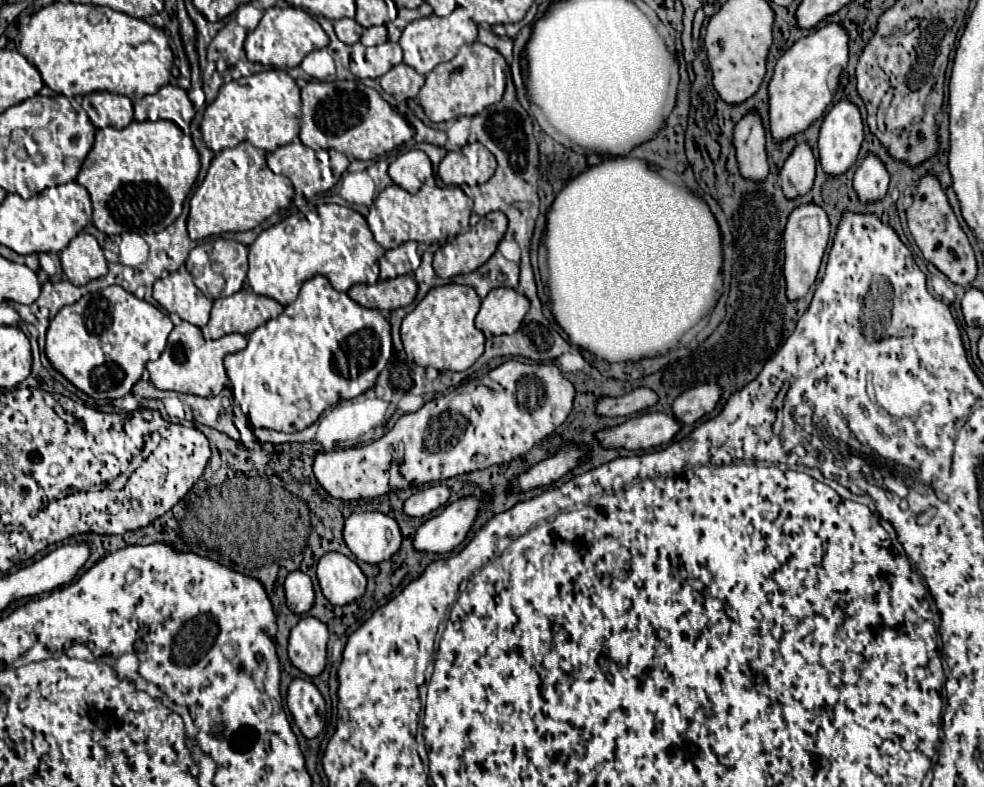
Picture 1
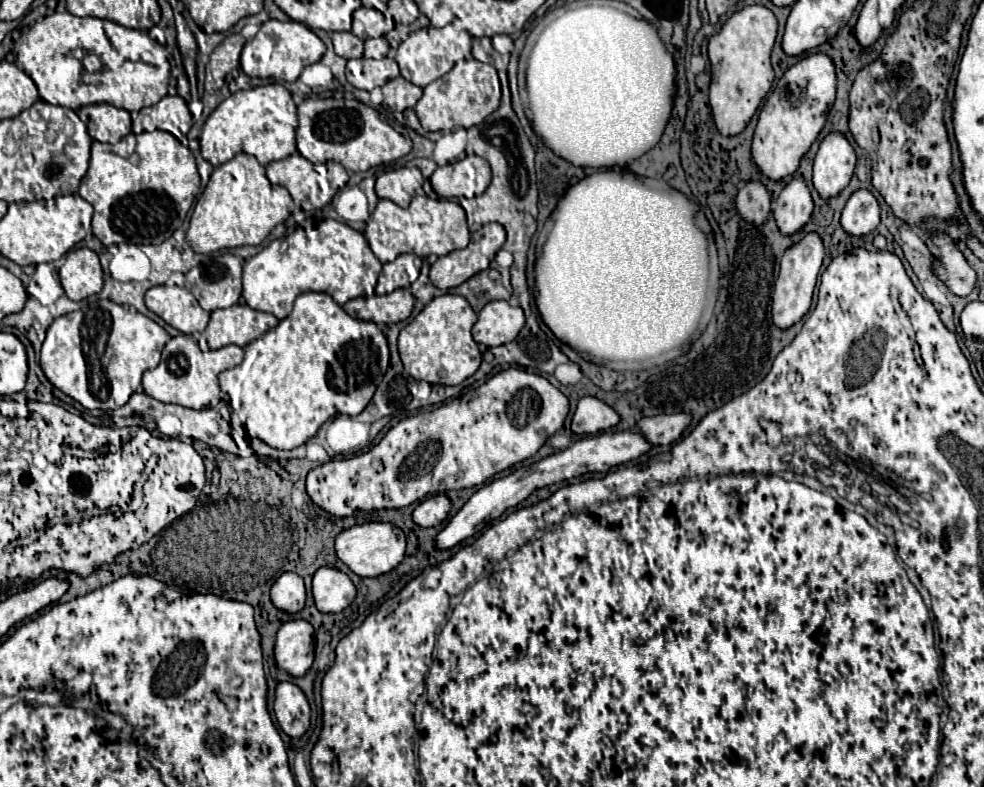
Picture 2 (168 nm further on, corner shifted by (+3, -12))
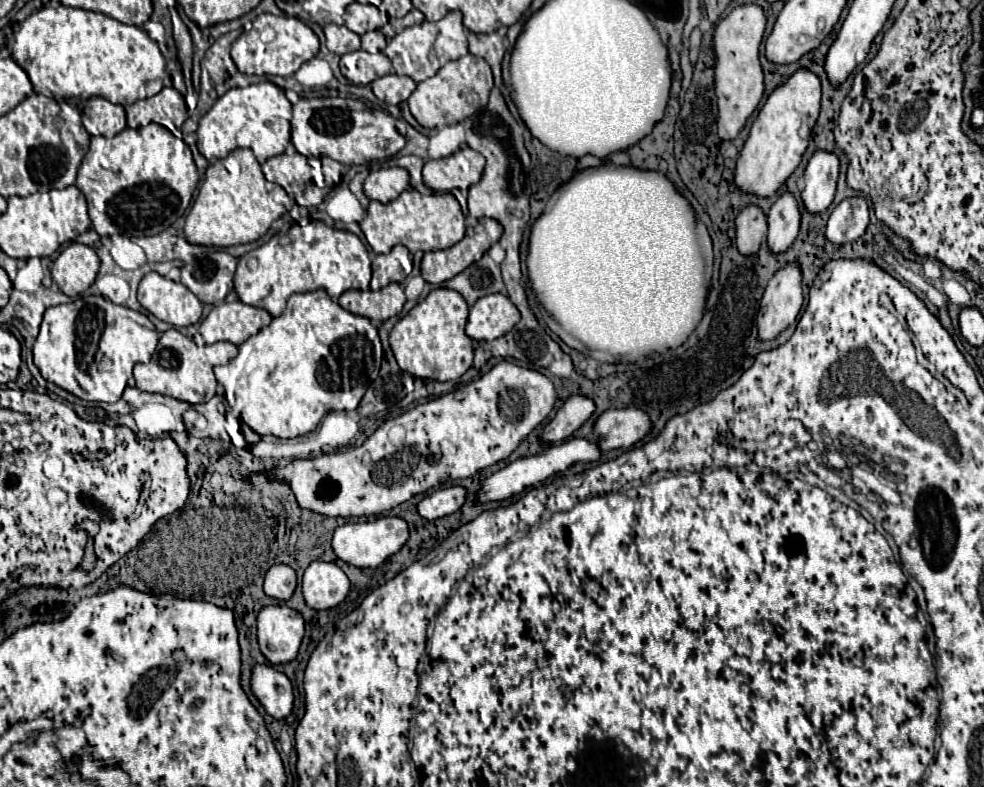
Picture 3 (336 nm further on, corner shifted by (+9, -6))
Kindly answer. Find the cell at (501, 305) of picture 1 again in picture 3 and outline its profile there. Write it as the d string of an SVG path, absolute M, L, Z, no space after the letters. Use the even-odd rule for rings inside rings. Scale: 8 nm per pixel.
M488 294L470 308L466 334L472 340L496 340L508 334L518 320L520 312L506 296Z

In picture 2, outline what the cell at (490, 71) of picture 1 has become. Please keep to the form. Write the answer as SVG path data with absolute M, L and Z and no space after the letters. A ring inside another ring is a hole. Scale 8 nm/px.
M472 58L460 60L448 74L428 84L424 88L424 96L416 104L416 114L424 130L470 128L474 124L480 124L492 112L496 112L498 104L500 104L500 80L496 68Z

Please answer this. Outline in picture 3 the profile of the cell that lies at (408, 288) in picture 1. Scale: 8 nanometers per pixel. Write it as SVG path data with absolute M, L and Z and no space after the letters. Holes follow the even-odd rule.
M388 284L382 290L348 290L340 296L340 306L352 314L370 318L370 320L388 320L396 314L400 314L402 306L406 302L404 288L400 284Z

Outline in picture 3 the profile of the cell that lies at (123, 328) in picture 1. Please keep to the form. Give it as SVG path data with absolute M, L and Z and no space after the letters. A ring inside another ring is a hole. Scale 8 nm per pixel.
M78 296L70 304L60 304L44 312L40 334L32 348L34 364L48 382L82 400L118 402L132 378L134 364L152 358L158 336L148 316L102 296Z

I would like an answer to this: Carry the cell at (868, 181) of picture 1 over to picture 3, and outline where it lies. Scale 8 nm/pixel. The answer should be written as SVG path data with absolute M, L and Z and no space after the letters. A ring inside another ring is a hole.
M862 196L842 200L830 214L826 224L826 238L832 244L854 242L868 228L868 204Z

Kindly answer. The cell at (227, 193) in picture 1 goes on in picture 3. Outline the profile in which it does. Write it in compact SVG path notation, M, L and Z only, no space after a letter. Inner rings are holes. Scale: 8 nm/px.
M236 148L228 158L216 160L208 166L204 184L184 222L186 240L192 244L218 248L260 240L260 236L268 232L270 224L294 205L294 201L281 189L264 178L252 150ZM273 187L276 190L272 195L269 190Z

